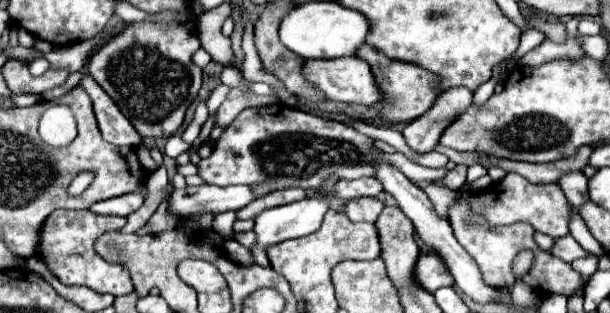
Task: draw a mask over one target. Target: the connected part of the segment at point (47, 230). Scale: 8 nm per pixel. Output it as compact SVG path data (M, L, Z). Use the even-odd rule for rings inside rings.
M55 210L47 218L47 222L43 224L39 254L63 284L89 286L95 292L113 294L113 296L129 294L133 282L131 282L131 276L129 276L127 268L123 268L121 264L105 262L95 252L97 238L103 236L105 232L123 228L125 222L127 222L125 218L101 216L101 214L95 214L95 212L89 212L89 210Z

